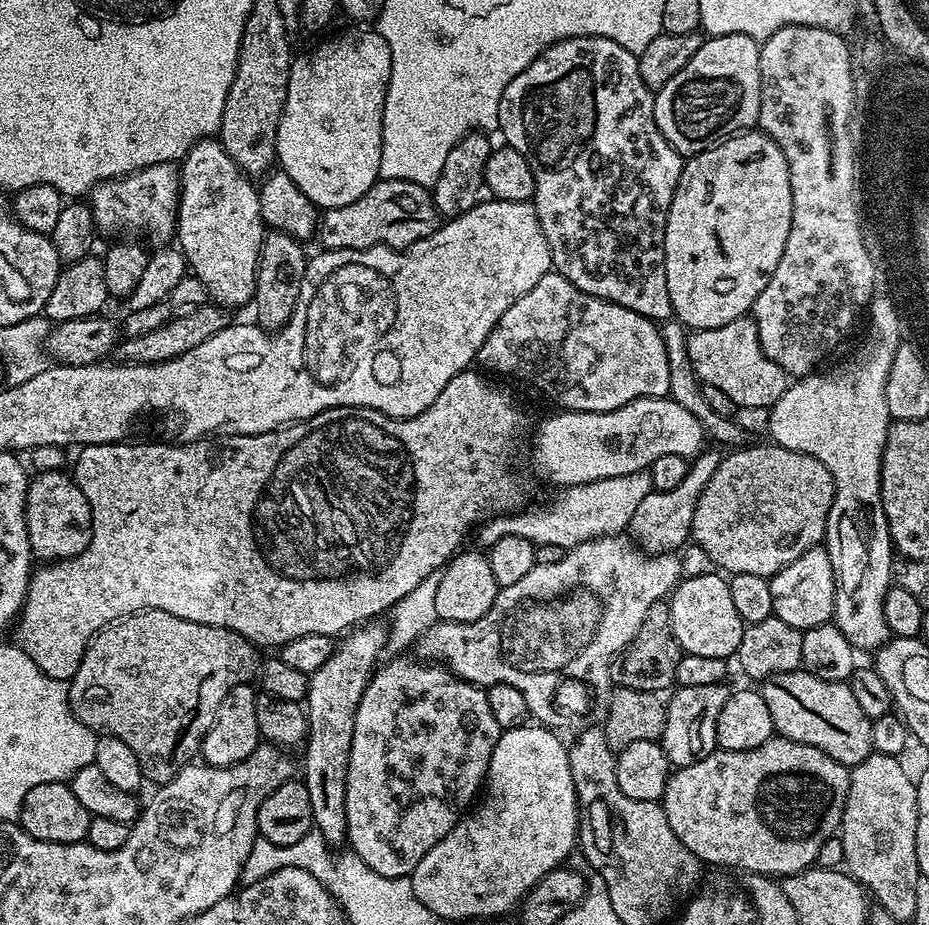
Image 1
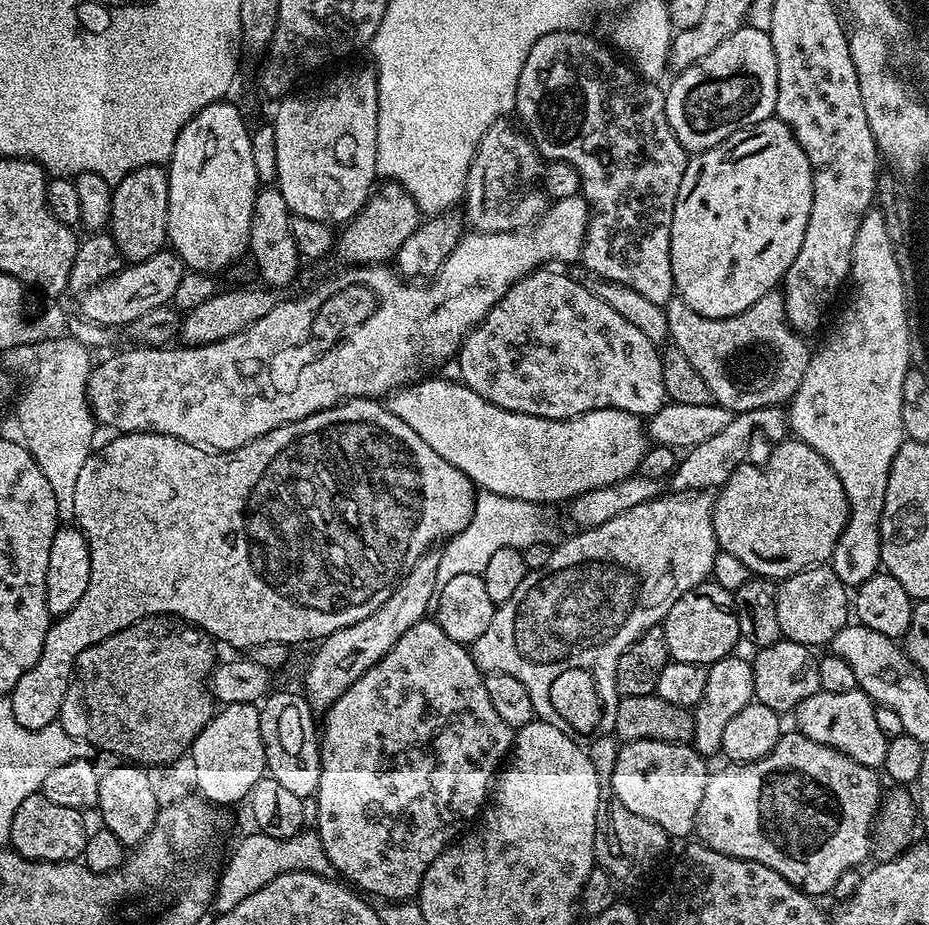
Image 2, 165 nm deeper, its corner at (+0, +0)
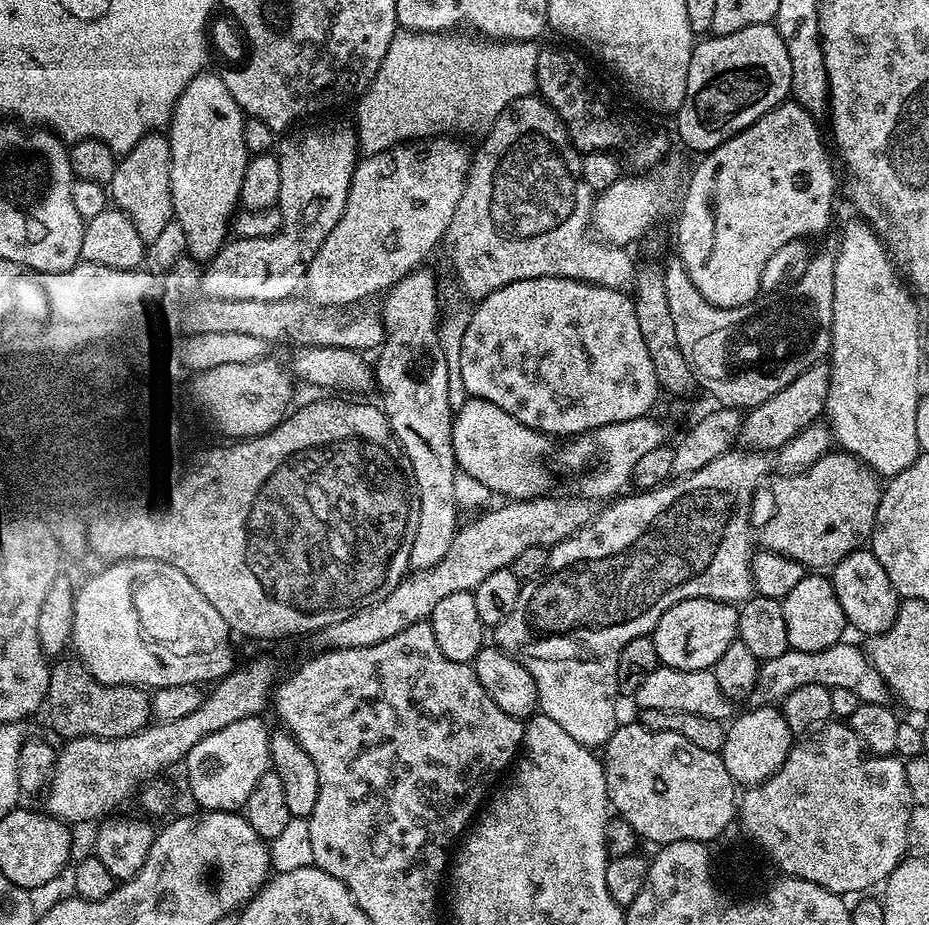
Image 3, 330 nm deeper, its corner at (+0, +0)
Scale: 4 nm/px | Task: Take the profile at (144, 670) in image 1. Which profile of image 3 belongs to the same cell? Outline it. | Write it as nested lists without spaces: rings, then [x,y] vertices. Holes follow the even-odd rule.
[[[79,662],[73,664],[60,664],[51,669],[48,677],[48,695],[46,697],[46,712],[52,719],[52,728],[63,738],[77,736],[93,736],[109,740],[110,738],[126,738],[130,734],[140,732],[148,727],[153,719],[152,701],[149,693],[143,687],[135,684],[100,684],[87,668]]]

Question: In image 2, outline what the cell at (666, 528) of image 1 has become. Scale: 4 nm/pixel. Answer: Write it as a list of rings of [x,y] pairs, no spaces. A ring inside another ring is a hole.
[[[780,406],[733,415],[730,426],[725,426],[717,436],[683,453],[682,459],[676,465],[676,471],[670,477],[671,491],[676,494],[691,494],[719,490],[728,481],[730,474],[738,470],[738,466],[751,460],[763,461],[789,432],[785,409]]]

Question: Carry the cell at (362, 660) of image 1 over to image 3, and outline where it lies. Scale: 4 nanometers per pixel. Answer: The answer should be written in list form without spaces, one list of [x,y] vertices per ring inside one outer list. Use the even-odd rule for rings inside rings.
[[[421,266],[388,289],[386,299],[388,305],[382,311],[386,335],[378,349],[380,357],[374,360],[375,383],[384,395],[382,411],[416,479],[420,509],[408,566],[412,572],[422,572],[438,566],[438,562],[446,558],[446,550],[450,550],[450,542],[454,542],[462,515],[455,500],[458,467],[452,441],[454,411],[447,389],[446,355],[439,346],[442,296],[435,274],[428,266]]]

